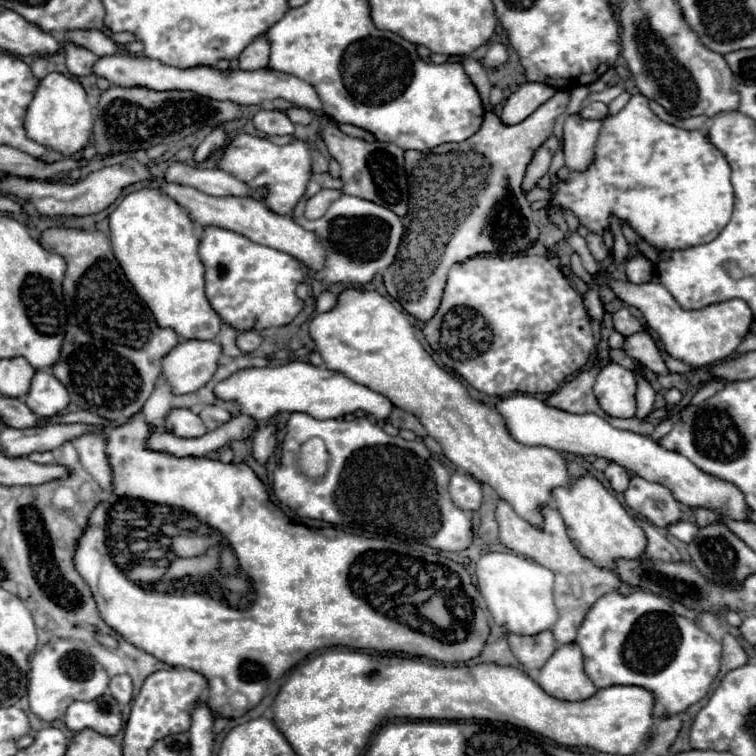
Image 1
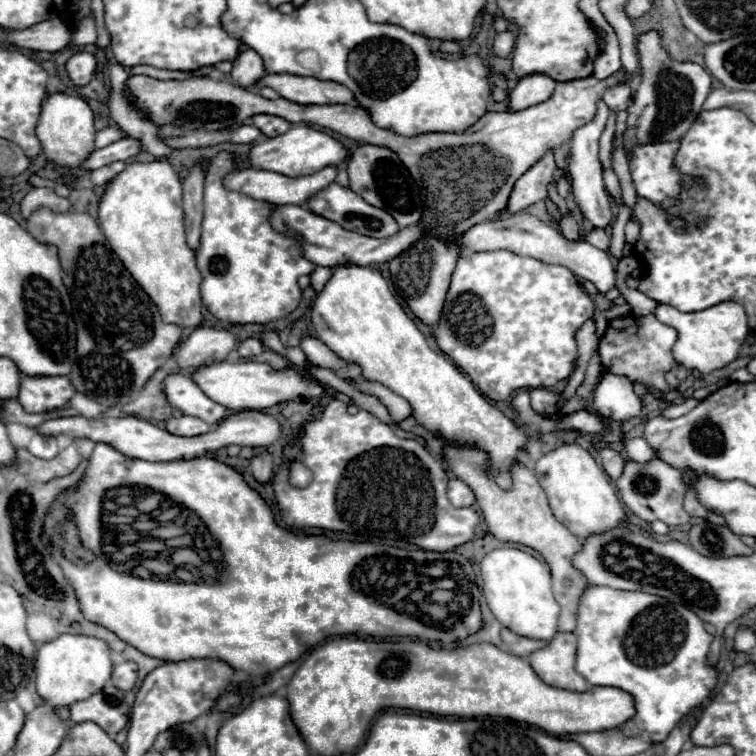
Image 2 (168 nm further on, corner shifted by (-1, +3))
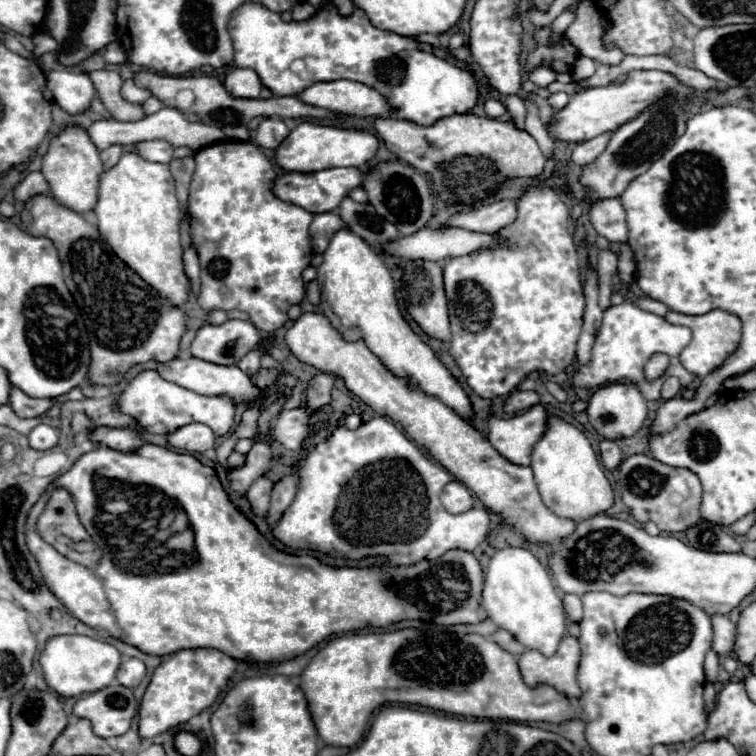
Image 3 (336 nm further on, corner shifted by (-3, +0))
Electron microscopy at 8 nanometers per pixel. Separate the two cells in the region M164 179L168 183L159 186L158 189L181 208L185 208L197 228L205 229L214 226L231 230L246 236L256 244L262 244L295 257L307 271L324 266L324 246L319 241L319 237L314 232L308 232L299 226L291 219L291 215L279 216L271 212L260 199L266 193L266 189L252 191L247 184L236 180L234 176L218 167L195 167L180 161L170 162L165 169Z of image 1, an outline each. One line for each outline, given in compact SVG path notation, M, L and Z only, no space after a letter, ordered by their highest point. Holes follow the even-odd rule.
M180 161L170 162L165 169L164 179L168 183L195 188L215 197L251 196L260 199L266 193L266 189L250 190L247 184L218 167L195 167Z
M172 183L159 186L158 189L165 196L169 196L171 200L174 200L176 204L179 204L181 208L185 208L185 211L199 229L214 226L224 228L224 230L231 230L231 232L246 236L256 244L262 244L295 257L304 265L307 271L320 269L324 266L324 246L319 241L319 237L314 232L308 232L305 228L299 226L291 219L291 215L279 216L271 212L261 199L251 196L209 196L204 192L195 190L195 188Z

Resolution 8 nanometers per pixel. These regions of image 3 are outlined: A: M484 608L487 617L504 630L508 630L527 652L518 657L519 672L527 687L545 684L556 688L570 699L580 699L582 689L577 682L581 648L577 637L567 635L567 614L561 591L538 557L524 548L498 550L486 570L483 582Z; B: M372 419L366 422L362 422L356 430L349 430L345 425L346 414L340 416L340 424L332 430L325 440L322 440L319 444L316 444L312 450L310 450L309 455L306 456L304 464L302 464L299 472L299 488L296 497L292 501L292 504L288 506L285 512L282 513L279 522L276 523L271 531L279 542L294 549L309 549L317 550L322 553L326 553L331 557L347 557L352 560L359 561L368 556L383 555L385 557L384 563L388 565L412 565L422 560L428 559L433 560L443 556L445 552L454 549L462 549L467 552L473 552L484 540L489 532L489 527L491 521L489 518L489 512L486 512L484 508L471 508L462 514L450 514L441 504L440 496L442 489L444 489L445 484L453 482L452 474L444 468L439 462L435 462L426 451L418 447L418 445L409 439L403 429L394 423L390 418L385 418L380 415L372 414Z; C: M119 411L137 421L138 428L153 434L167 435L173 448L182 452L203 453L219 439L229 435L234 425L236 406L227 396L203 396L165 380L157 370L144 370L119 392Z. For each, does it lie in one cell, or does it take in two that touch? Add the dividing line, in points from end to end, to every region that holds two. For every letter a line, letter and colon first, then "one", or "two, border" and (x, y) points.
A: two, border (566, 635), (558, 643), (552, 655), (544, 655), (537, 649), (527, 649)
B: one
C: two, border (166, 434), (185, 423), (199, 421), (205, 423), (219, 438)

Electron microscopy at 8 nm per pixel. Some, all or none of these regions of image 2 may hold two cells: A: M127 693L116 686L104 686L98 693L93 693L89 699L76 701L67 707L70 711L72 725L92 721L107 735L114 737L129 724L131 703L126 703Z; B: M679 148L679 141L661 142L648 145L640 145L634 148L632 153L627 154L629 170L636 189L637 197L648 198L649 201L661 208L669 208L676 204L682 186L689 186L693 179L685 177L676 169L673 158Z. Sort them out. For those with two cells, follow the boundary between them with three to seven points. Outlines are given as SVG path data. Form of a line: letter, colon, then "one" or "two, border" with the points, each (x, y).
A: one
B: one

